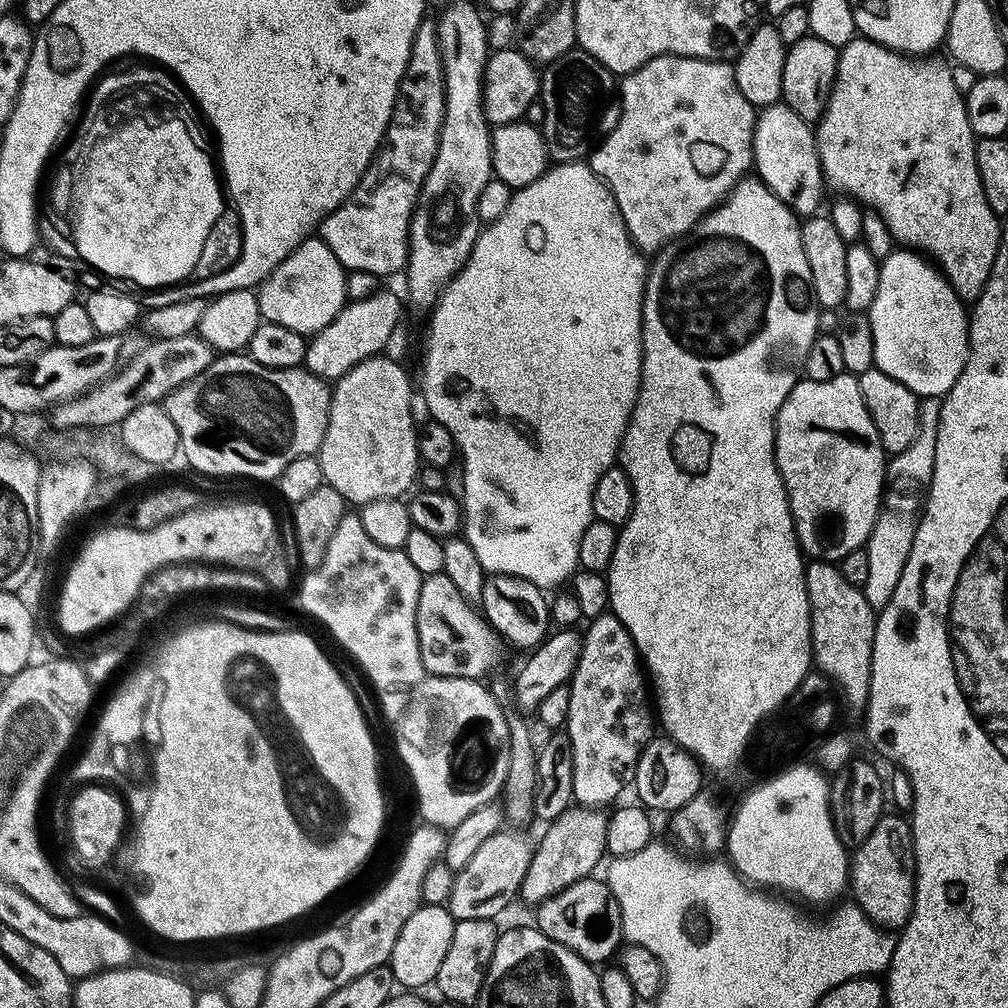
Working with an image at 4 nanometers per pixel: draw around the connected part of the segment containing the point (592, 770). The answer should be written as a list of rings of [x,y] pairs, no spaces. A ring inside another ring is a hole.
[[[611,614],[592,618],[588,626],[582,632],[584,649],[570,681],[566,733],[573,756],[572,799],[585,808],[603,809],[619,798],[624,779],[635,773],[642,750],[653,739],[654,708],[630,630]]]

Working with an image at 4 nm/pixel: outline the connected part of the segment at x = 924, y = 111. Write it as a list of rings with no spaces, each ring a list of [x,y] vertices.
[[[853,38],[839,49],[836,81],[832,84],[832,93],[828,96],[828,104],[824,114],[815,125],[816,153],[820,159],[819,167],[824,175],[824,183],[836,194],[847,194],[859,202],[865,209],[876,212],[886,222],[893,241],[908,250],[915,250],[925,257],[931,258],[936,267],[944,273],[944,277],[952,283],[954,291],[965,302],[975,302],[982,294],[986,282],[990,278],[990,270],[994,270],[996,255],[1000,249],[1002,231],[1001,217],[990,210],[990,202],[986,202],[986,194],[982,190],[982,178],[978,174],[976,161],[976,142],[978,137],[972,133],[970,118],[964,105],[965,93],[956,85],[952,72],[936,58],[913,58],[903,52],[895,52],[873,40]]]

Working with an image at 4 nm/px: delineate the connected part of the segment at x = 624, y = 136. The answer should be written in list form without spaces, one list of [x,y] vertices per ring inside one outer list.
[[[659,56],[628,73],[618,84],[620,117],[612,133],[590,152],[592,171],[612,189],[628,237],[644,254],[655,254],[679,236],[687,237],[732,187],[749,175],[757,109],[738,90],[736,70],[723,60]]]

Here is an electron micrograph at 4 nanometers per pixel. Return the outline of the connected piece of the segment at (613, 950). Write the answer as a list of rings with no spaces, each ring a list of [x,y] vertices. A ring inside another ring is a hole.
[[[596,879],[579,880],[574,882],[574,886],[566,886],[566,890],[543,900],[535,909],[534,924],[542,934],[546,934],[546,938],[576,952],[589,964],[600,966],[608,962],[603,960],[617,955],[624,940],[624,927],[614,894],[603,879]]]

